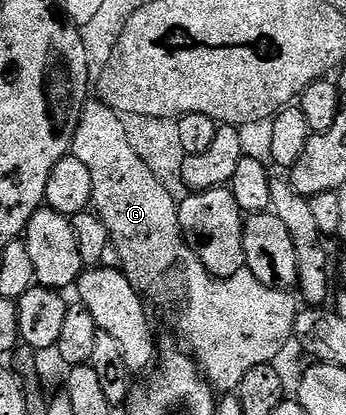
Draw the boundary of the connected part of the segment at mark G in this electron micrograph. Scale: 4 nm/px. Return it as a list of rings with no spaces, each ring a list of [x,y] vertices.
[[[98,98],[88,99],[77,122],[77,134],[71,143],[70,155],[76,156],[87,167],[89,174],[93,174],[93,211],[101,218],[105,230],[111,236],[113,256],[115,252],[119,259],[118,267],[140,296],[148,301],[156,300],[159,304],[172,304],[175,307],[175,328],[183,339],[182,347],[198,364],[199,371],[216,393],[238,393],[241,378],[245,378],[245,374],[249,374],[253,366],[278,361],[283,347],[287,343],[290,345],[293,340],[295,319],[301,311],[296,297],[290,291],[270,288],[257,282],[257,278],[253,278],[253,274],[246,270],[224,280],[207,273],[197,254],[193,254],[193,250],[183,239],[179,205],[176,197],[171,197],[172,189],[159,181],[153,170],[149,170],[149,166],[141,162],[141,158],[137,158],[137,152],[133,150],[133,146],[129,146],[129,134],[125,134],[123,117],[119,113]]]

